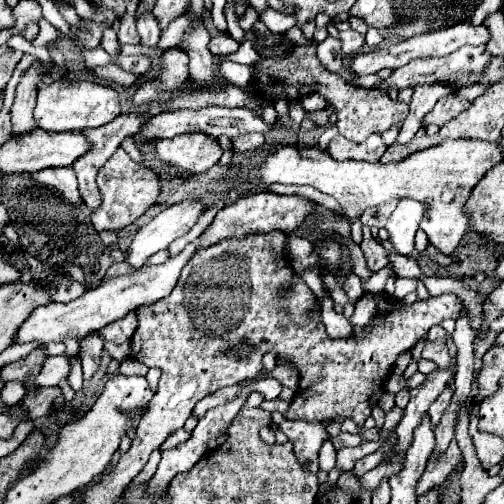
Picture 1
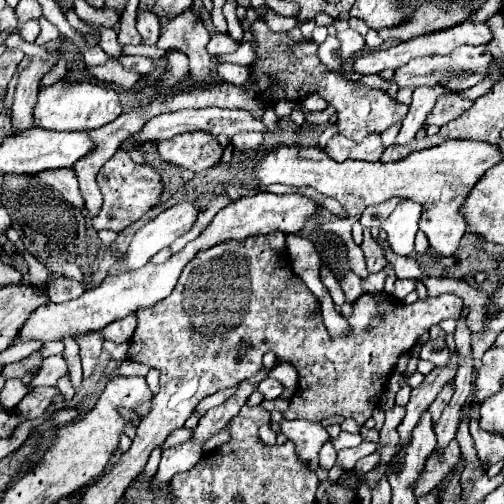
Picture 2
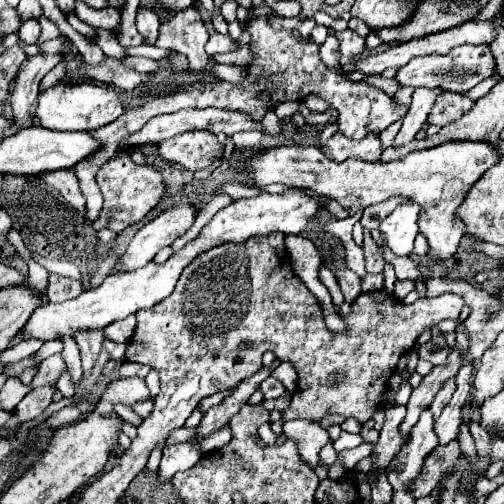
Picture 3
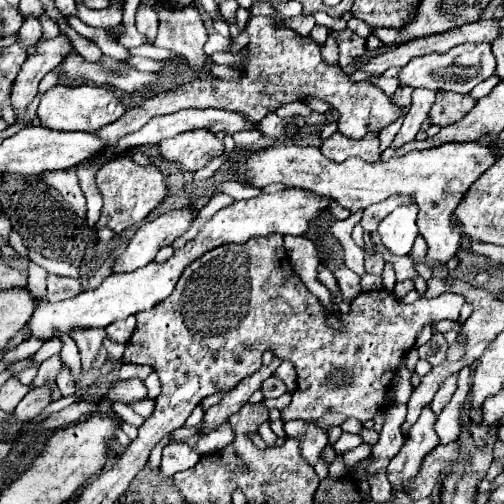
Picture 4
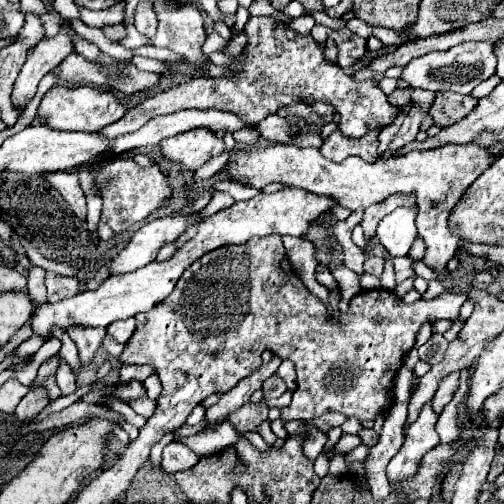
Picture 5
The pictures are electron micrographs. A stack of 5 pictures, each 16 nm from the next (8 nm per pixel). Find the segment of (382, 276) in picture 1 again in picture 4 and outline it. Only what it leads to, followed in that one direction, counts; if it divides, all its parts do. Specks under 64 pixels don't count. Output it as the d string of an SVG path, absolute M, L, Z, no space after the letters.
M366 273L364 276L361 277L361 288L363 292L381 290L382 288L382 277L375 276L373 274Z

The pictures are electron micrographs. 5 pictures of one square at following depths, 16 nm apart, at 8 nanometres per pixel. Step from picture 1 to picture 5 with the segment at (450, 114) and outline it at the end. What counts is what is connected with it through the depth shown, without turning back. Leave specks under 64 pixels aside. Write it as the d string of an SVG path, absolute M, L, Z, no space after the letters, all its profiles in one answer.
M438 92L436 104L430 108L430 116L434 124L444 128L462 120L476 106L476 102L478 100L472 96L462 96L456 92Z

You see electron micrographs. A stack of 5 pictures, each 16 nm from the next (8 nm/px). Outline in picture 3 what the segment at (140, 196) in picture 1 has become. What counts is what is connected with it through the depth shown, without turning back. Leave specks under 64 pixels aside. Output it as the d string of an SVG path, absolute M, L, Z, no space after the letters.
M118 150L100 170L96 176L96 182L100 186L100 192L104 196L104 206L100 210L100 216L94 220L94 230L110 228L114 232L122 232L130 224L142 220L152 208L158 206L162 194L164 194L164 182L160 172L154 166L138 166L130 160L128 152Z

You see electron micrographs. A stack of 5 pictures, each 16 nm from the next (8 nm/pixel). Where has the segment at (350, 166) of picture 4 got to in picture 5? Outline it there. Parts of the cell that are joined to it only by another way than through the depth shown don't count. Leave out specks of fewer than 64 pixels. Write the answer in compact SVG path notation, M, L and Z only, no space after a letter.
M474 142L468 144L446 144L434 150L408 152L398 158L364 162L358 156L350 156L344 162L332 162L320 154L318 148L296 148L286 144L272 146L246 146L232 154L228 160L228 172L258 190L266 184L280 182L284 186L298 186L308 192L334 198L340 206L356 212L358 208L368 208L370 204L386 200L390 194L414 194L420 208L418 232L426 242L424 264L442 270L448 260L456 254L460 236L450 228L452 208L460 202L460 196L468 186L496 160L488 148Z

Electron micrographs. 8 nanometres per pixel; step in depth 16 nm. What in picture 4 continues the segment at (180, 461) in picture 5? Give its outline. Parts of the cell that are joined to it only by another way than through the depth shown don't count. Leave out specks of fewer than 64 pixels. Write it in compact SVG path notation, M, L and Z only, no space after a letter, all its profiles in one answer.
M168 444L164 448L160 474L162 478L172 478L176 472L192 468L200 460L200 454L188 444Z

